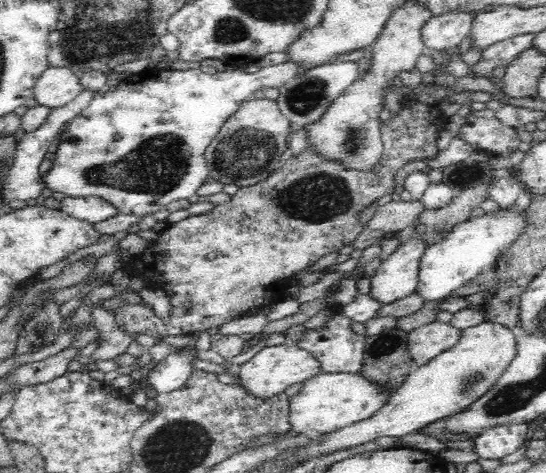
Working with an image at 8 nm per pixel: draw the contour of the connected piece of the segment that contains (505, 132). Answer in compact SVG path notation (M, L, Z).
M487 107L472 111L457 136L487 153L488 157L512 153L520 142L516 129L502 125L495 111Z

